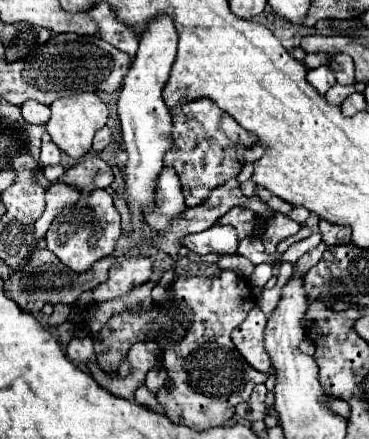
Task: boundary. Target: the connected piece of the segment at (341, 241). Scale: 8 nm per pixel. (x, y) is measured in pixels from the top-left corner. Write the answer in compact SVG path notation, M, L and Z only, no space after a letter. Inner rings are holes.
M321 219L319 229L321 229L321 235L323 235L323 241L329 247L331 245L347 245L347 243L351 243L351 229L345 227L345 225L335 225L335 223L329 223L329 221Z

